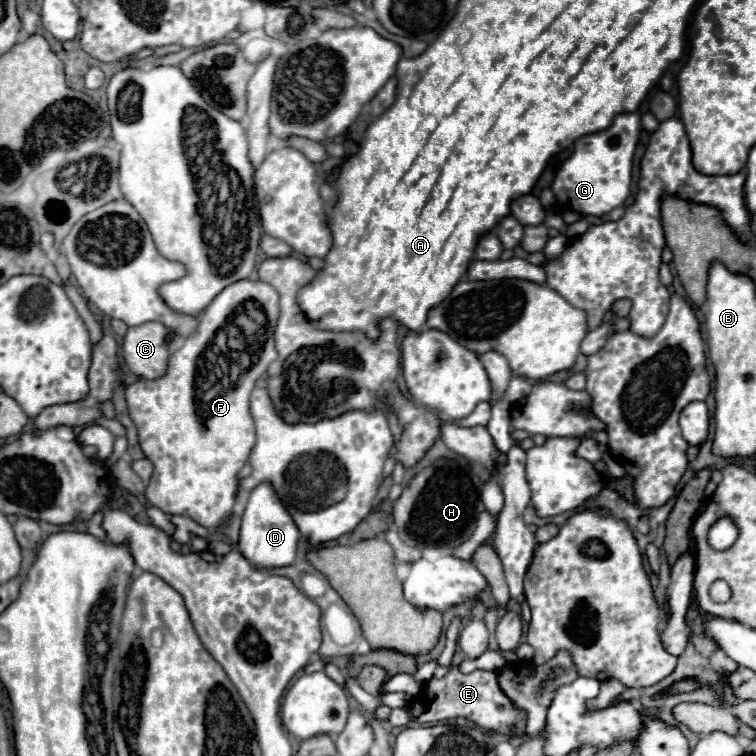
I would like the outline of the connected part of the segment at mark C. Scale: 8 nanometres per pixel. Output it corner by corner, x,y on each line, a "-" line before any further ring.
146,322
134,326
124,336
124,362
126,366
148,380
156,380
166,374
166,360
170,356
168,346
170,330
160,322

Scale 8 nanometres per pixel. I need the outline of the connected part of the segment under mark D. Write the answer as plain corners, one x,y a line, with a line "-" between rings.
258,484
252,490
248,504
246,504
246,512
244,512
242,528
240,528
238,550
256,568
278,568
278,566
288,566
294,562
298,538
300,538
298,526
294,524
292,516
286,512
278,496
274,496
274,488
270,488
270,484

